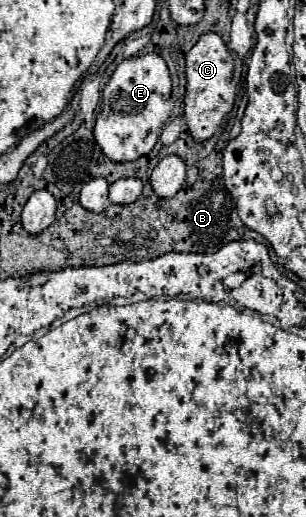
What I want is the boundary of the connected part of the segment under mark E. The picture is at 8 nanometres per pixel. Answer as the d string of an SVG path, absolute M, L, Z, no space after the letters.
M149 53L143 57L125 59L117 65L109 83L103 89L101 113L95 121L95 141L101 151L117 163L137 161L147 155L157 143L165 121L171 115L171 77L167 63L157 55Z

